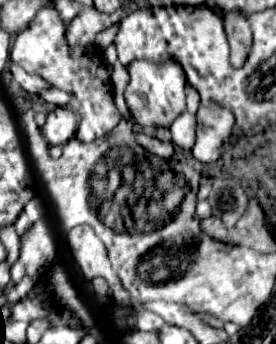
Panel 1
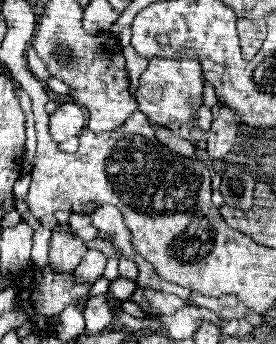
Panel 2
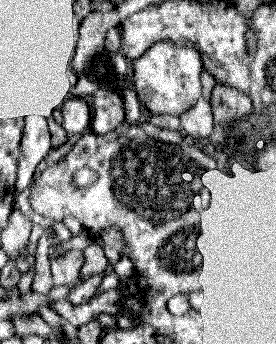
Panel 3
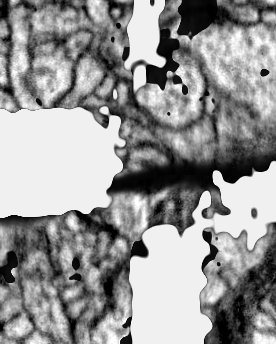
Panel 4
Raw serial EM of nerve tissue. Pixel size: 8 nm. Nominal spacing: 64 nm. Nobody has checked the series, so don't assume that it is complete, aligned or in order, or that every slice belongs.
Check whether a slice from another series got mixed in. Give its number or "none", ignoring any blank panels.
none

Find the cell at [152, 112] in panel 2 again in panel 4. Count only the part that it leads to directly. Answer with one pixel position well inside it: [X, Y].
[172, 89]

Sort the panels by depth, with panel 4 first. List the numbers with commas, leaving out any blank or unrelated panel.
4, 3, 1, 2

